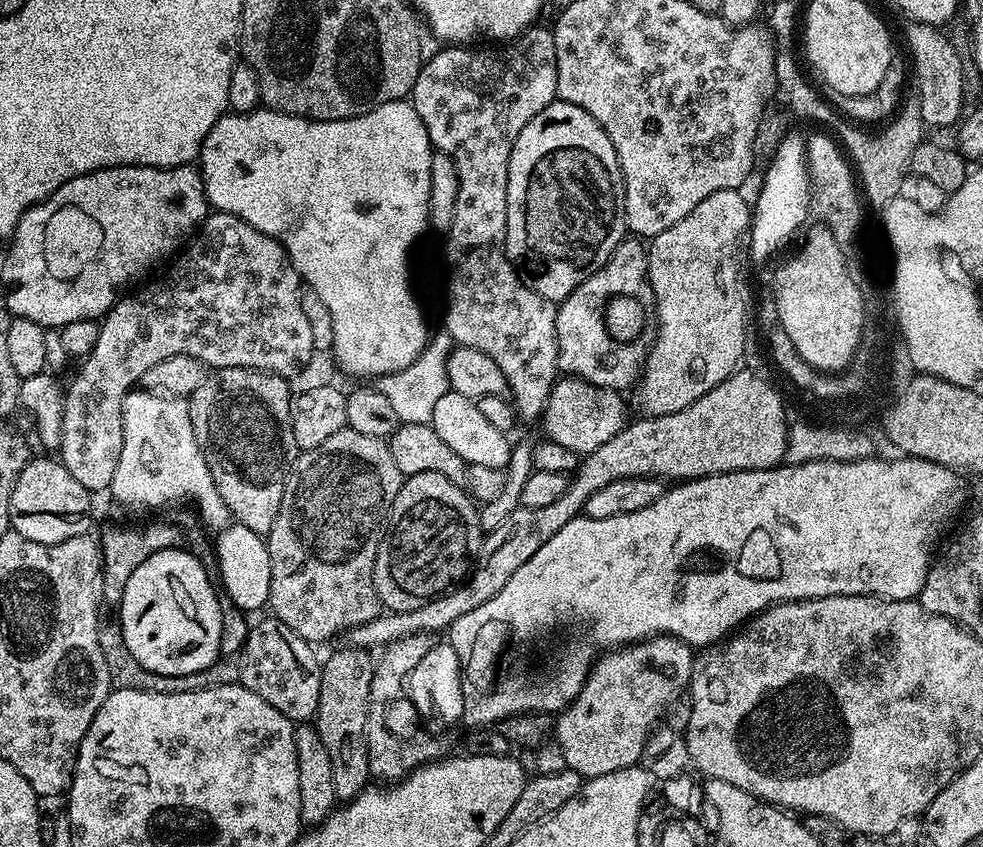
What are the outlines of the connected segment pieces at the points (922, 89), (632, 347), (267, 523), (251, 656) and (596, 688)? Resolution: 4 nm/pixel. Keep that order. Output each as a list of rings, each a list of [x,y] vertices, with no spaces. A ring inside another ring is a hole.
[[[912,22],[907,26],[908,52],[912,55],[912,68],[916,71],[914,87],[922,102],[924,123],[929,129],[951,129],[965,111],[964,64],[960,61],[960,52],[940,33],[943,31],[937,25]]]
[[[625,238],[599,270],[559,301],[556,310],[556,366],[563,375],[577,376],[594,386],[631,389],[640,379],[644,359],[655,335],[656,299],[648,285],[648,249],[639,239]]]
[[[217,368],[209,371],[202,386],[187,397],[194,438],[202,450],[202,458],[206,458],[206,466],[210,466],[214,486],[218,486],[218,494],[222,494],[231,519],[261,534],[269,532],[278,518],[288,470],[298,452],[290,426],[290,402],[294,392],[288,389],[288,384],[285,377],[257,368]]]
[[[275,618],[260,620],[248,629],[244,647],[238,653],[240,681],[244,687],[254,690],[258,698],[270,702],[278,714],[293,722],[308,722],[318,710],[321,661],[309,641],[302,639],[286,622]]]
[[[653,636],[643,642],[632,642],[623,648],[608,650],[603,653],[593,664],[591,672],[588,673],[586,682],[581,686],[580,693],[576,695],[576,701],[568,705],[563,712],[559,713],[554,720],[554,743],[562,750],[562,758],[566,758],[566,768],[574,770],[581,778],[591,778],[610,774],[614,770],[623,768],[635,768],[641,763],[644,747],[648,741],[648,735],[653,728],[661,723],[664,707],[676,697],[677,694],[685,691],[692,683],[692,662],[694,659],[694,649],[692,645],[684,640],[679,640],[676,636]]]

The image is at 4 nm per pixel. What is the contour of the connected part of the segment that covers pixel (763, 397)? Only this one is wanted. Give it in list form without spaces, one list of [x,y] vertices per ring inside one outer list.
[[[737,370],[721,384],[714,386],[690,406],[665,416],[648,416],[644,420],[625,423],[624,429],[610,442],[598,446],[583,457],[571,473],[566,490],[554,502],[541,508],[516,508],[506,522],[491,529],[483,537],[467,580],[455,590],[434,598],[409,612],[388,612],[351,629],[351,647],[365,650],[383,649],[404,636],[433,634],[451,629],[462,614],[478,610],[482,602],[490,602],[514,578],[518,566],[526,566],[566,522],[583,513],[588,496],[614,480],[634,476],[663,478],[668,482],[697,480],[699,476],[717,476],[723,472],[753,472],[777,467],[788,455],[790,416],[784,413],[784,400],[772,384],[752,372]]]

